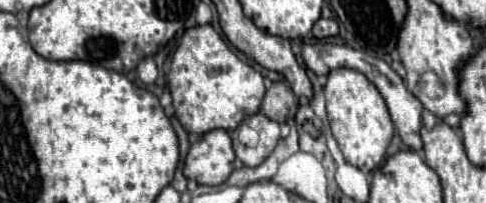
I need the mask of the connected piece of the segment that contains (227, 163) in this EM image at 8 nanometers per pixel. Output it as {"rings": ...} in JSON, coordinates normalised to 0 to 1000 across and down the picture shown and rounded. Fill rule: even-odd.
{"rings":[[[465,640],[416,660],[387,739],[379,788],[379,867],[407,906],[461,906],[481,837],[477,690]]]}

